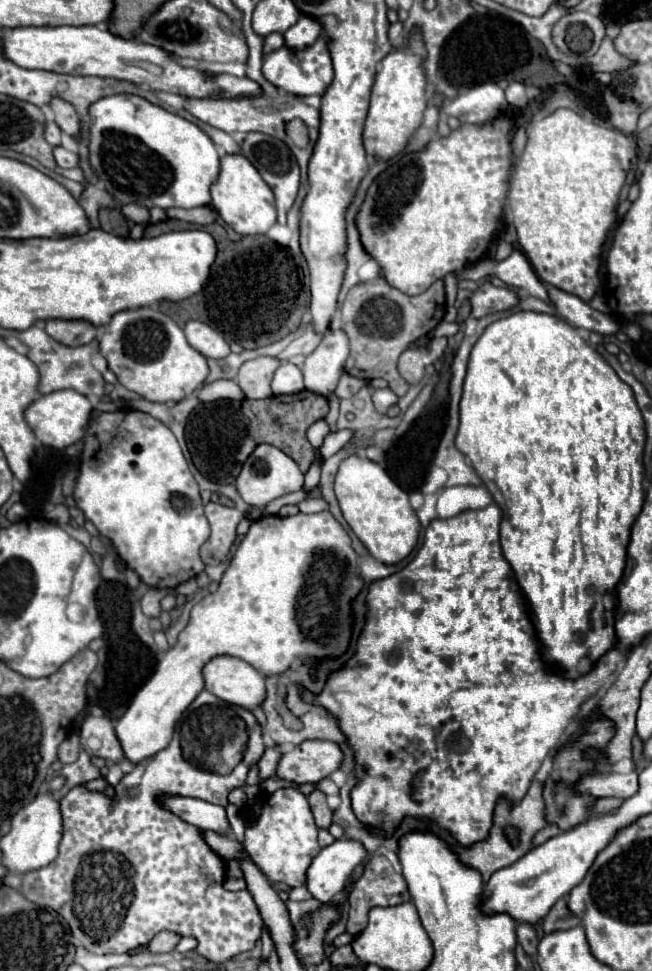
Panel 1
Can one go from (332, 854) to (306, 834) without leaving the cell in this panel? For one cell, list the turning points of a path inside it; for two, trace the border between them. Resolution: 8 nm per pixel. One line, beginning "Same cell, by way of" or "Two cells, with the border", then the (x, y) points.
Two cells, with the border (306, 885), (309, 867), (312, 865), (313, 859), (321, 852), (322, 848)

